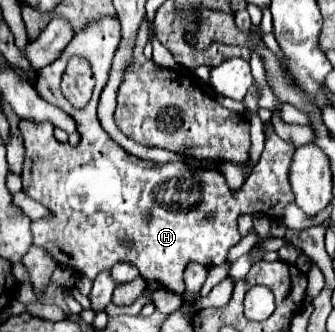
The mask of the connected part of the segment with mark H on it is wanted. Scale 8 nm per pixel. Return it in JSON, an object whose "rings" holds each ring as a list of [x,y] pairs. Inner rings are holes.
{"rings":[[[100,17],[84,25],[62,55],[38,71],[38,93],[70,113],[78,125],[80,143],[76,147],[58,143],[50,123],[20,123],[26,147],[22,191],[50,211],[50,217],[32,221],[32,245],[46,249],[56,263],[68,265],[88,279],[94,279],[102,269],[118,261],[130,261],[138,265],[144,279],[158,281],[166,289],[182,295],[182,275],[188,263],[196,261],[204,267],[220,265],[226,261],[230,247],[240,243],[242,237],[236,223],[240,215],[268,213],[272,219],[282,217],[284,207],[294,201],[288,181],[294,145],[282,141],[274,129],[268,127],[262,157],[236,193],[228,189],[220,171],[196,169],[194,173],[184,161],[158,165],[128,155],[104,133],[96,117],[98,97],[108,81],[118,43],[118,19]],[[72,57],[86,59],[96,77],[92,99],[84,109],[74,109],[60,91],[60,77]],[[126,239],[132,241],[130,251],[122,251],[122,241]]]}

